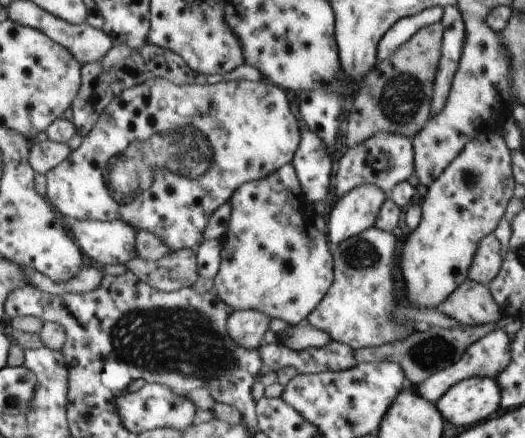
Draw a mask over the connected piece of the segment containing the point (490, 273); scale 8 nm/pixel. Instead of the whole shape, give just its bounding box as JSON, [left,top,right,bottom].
[468,234,503,288]

